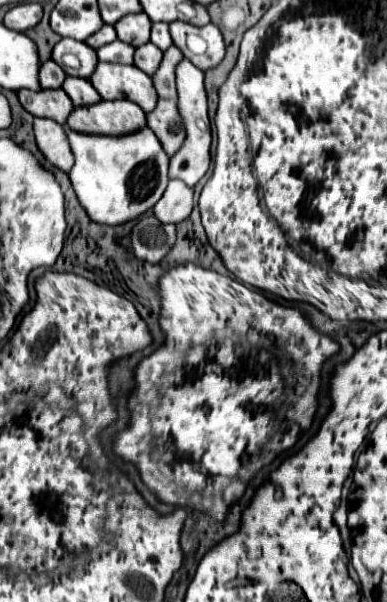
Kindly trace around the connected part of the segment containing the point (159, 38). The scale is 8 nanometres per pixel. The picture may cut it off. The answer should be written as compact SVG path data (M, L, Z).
M153 23L153 27L151 27L151 43L155 43L161 51L165 51L173 43L167 23Z

